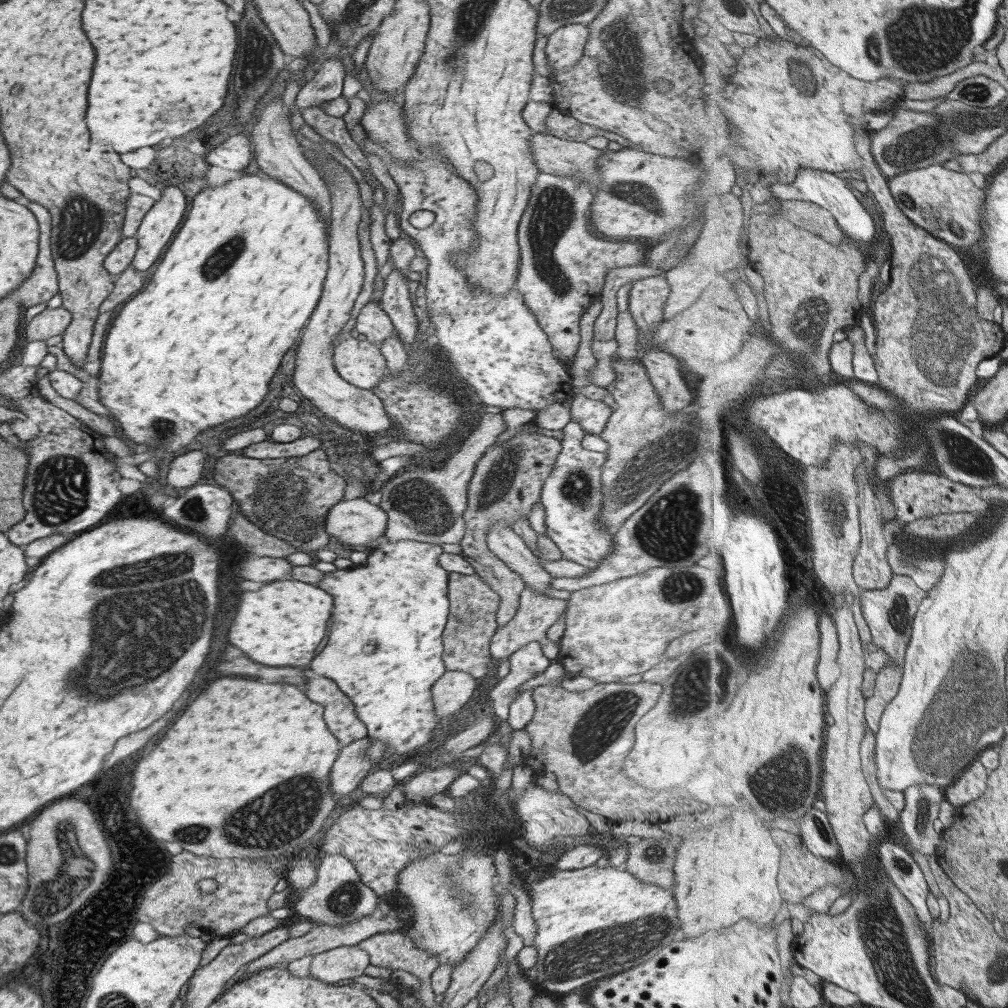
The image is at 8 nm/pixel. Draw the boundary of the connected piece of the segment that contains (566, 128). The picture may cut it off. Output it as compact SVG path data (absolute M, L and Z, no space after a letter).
M556 108L546 118L546 129L548 129L550 135L554 135L562 140L585 142L586 139L592 136L604 136L610 142L620 144L622 148L640 149L640 147L633 145L628 139L615 132L608 132L608 130L602 130L601 128L584 124L576 120L573 116L561 113Z

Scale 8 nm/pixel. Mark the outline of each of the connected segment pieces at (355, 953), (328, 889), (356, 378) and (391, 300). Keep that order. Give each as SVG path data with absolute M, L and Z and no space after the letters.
M357 945L339 946L313 955L310 976L324 983L336 983L364 974L370 957Z
M326 855L318 867L316 880L310 888L303 890L302 896L295 898L296 912L300 916L334 926L342 926L356 919L378 911L378 895L360 880L354 863L344 855Z
M351 336L342 340L333 352L336 372L355 387L376 388L388 372L387 362L378 345Z
M394 268L386 278L380 304L390 317L396 332L404 340L406 348L412 348L418 336L418 320L412 309L413 296L410 294L406 280L402 278L402 272Z

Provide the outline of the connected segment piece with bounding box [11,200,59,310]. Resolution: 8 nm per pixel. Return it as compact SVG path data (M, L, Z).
M22 202L30 208L39 224L38 256L34 272L30 278L14 292L11 297L16 299L22 309L27 309L40 302L48 302L59 292L59 278L54 266L51 249L50 214L38 202Z

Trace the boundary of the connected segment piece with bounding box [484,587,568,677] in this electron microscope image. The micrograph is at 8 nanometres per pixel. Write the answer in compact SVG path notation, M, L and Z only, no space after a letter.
M530 587L520 592L520 606L518 606L518 612L510 618L510 623L507 623L500 631L497 630L494 636L490 638L492 668L490 668L488 674L484 674L484 677L495 674L500 661L508 659L512 653L532 641L538 641L544 655L553 662L560 648L558 643L551 641L547 637L547 631L559 620L558 618L560 618L562 612L566 610L567 604L567 599L542 595L542 591L536 591L536 589L530 589Z

